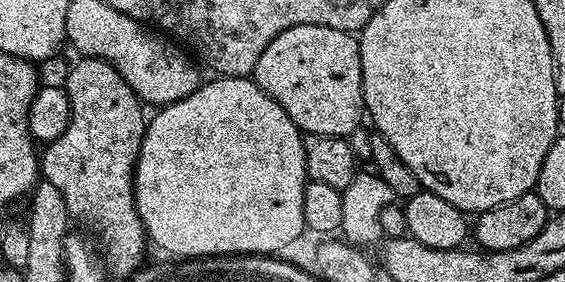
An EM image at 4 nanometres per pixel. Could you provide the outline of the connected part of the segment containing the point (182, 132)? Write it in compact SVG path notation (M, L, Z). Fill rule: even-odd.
M220 76L219 78L212 78L207 82L201 83L188 97L182 98L173 104L163 105L159 109L160 112L156 117L147 121L144 137L142 138L142 146L138 154L138 162L136 163L136 174L134 177L134 187L136 189L136 209L140 215L140 220L144 223L144 231L147 239L152 240L164 252L173 252L173 257L176 258L207 258L209 256L230 256L233 254L280 254L283 248L288 248L300 235L305 235L306 229L304 227L304 219L302 218L302 194L304 193L304 185L308 183L308 171L306 170L306 154L304 153L304 136L301 133L300 127L294 123L290 118L290 114L286 114L286 110L282 110L282 106L278 106L278 102L274 102L274 98L270 98L270 94L266 94L266 90L262 90L255 79L247 76Z

